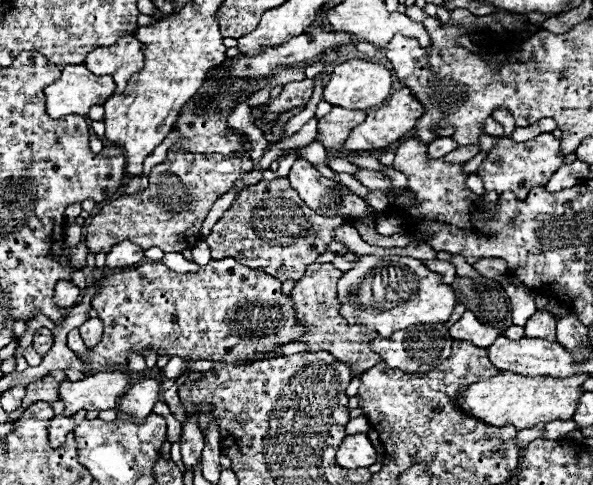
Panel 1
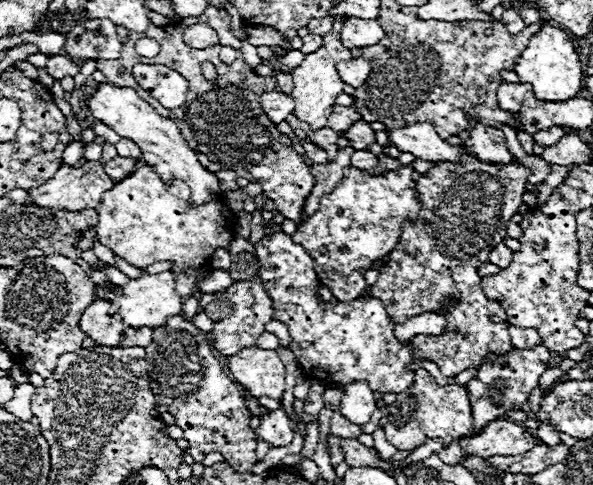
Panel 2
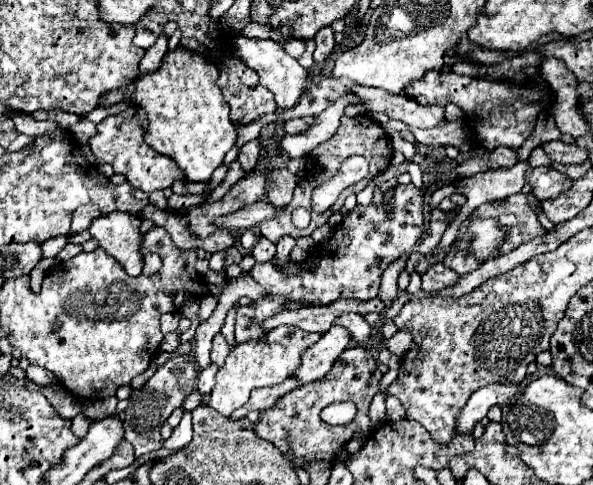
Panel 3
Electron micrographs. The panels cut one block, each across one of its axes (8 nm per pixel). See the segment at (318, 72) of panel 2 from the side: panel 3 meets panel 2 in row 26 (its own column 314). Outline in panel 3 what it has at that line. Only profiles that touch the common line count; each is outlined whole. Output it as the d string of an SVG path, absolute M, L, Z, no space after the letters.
M278 326L270 330L268 336L264 336L264 340L248 340L248 344L238 344L236 348L230 350L224 368L220 368L216 374L216 386L210 392L208 406L218 410L222 416L230 416L248 400L254 388L284 382L298 368L300 354L310 344L320 340L320 336L322 334L308 334L292 326Z

